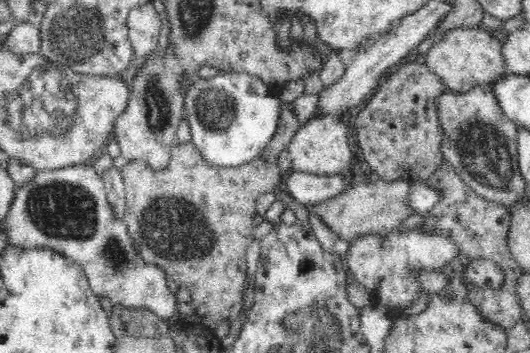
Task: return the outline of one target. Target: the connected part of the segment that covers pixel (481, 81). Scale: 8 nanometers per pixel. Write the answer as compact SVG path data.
M479 28L447 31L443 38L429 49L425 63L443 80L447 88L454 92L469 92L477 85L493 89L495 83L509 73L502 55L502 40Z

